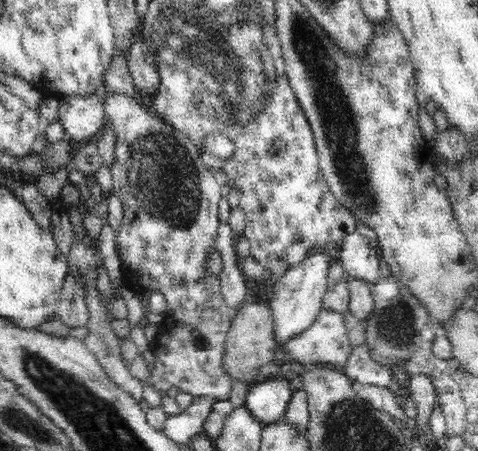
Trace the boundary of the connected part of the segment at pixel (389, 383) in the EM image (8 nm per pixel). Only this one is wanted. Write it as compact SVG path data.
M367 345L360 346L358 349L352 349L351 353L342 371L353 382L390 390L395 387L390 373L384 366L372 359L370 348Z

